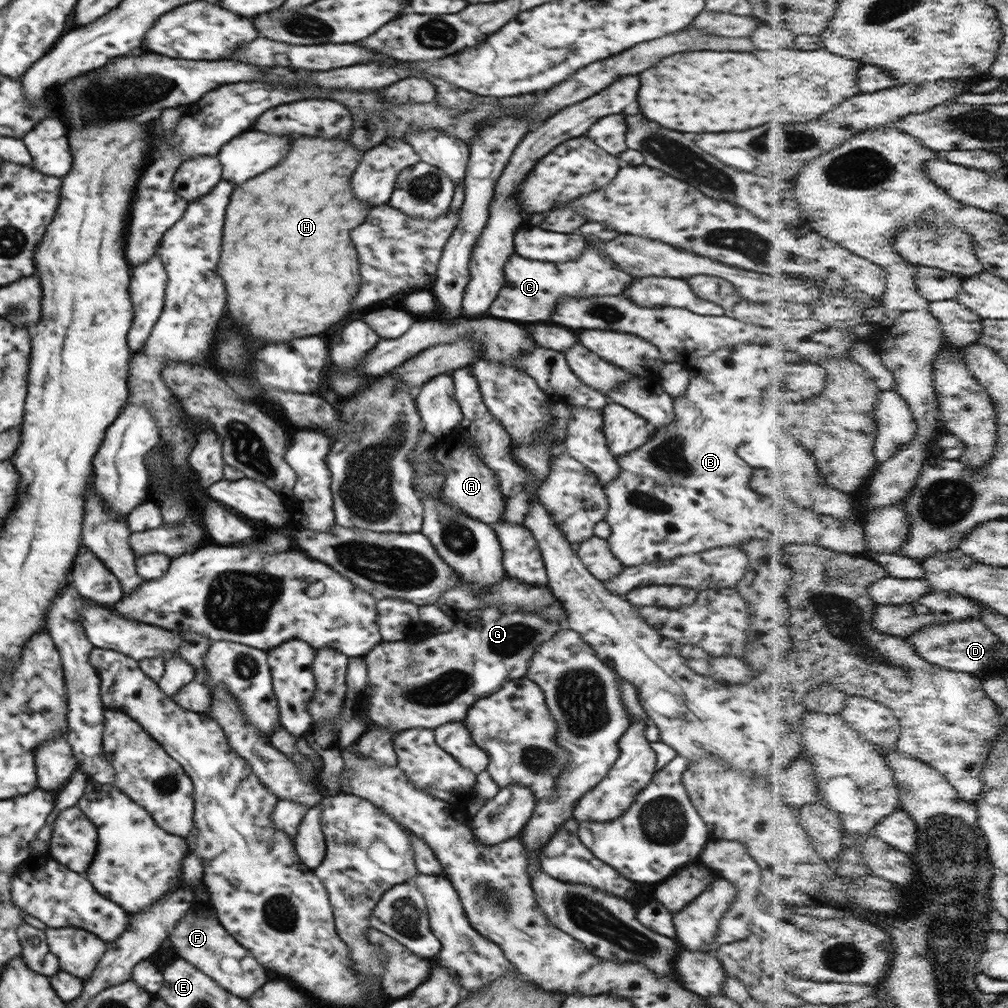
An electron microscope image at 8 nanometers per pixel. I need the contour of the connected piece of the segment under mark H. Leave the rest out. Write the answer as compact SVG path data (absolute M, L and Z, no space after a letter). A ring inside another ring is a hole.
M302 136L300 140L292 142L292 152L284 162L274 166L270 172L264 172L262 176L248 180L246 184L234 188L228 203L224 222L224 238L222 238L222 256L218 262L218 274L222 276L228 292L228 314L240 330L246 330L244 334L254 340L254 342L286 342L292 338L302 338L302 336L316 336L324 330L328 330L332 324L340 322L352 306L352 298L358 294L360 286L360 272L358 272L358 260L356 260L356 248L350 240L350 230L354 230L362 220L366 220L368 208L362 208L358 200L354 200L354 194L350 190L350 174L358 166L360 152L356 148L350 148L348 140L314 140L310 136Z

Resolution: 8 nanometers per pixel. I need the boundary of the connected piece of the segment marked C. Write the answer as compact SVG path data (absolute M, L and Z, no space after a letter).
M586 246L582 256L576 260L562 264L530 260L515 252L506 262L506 284L490 305L488 314L516 322L544 322L562 296L616 296L622 294L632 282L634 276L622 272L616 264L610 264L606 256L598 254L590 246Z

